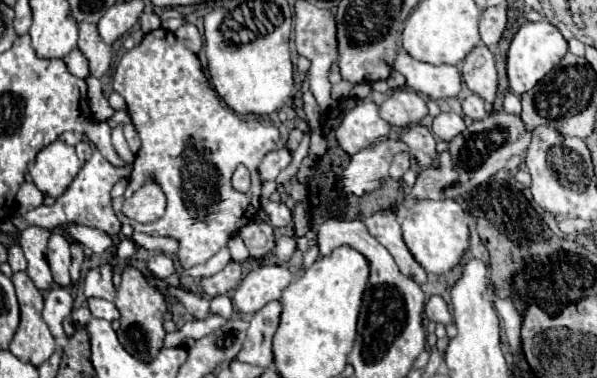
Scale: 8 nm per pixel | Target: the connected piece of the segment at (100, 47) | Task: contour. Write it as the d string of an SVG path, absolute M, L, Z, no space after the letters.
M79 23L79 49L89 59L91 75L103 77L103 73L111 65L113 47L101 39L97 31L97 23Z

